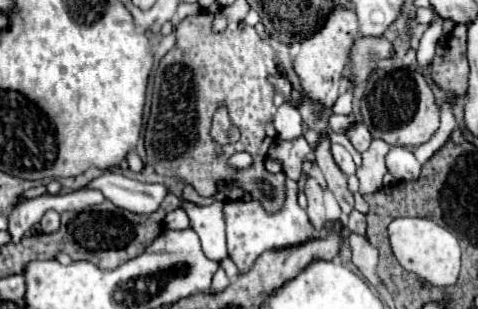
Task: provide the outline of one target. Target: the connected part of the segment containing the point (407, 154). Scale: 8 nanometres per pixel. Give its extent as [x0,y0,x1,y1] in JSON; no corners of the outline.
[386,147,420,181]

